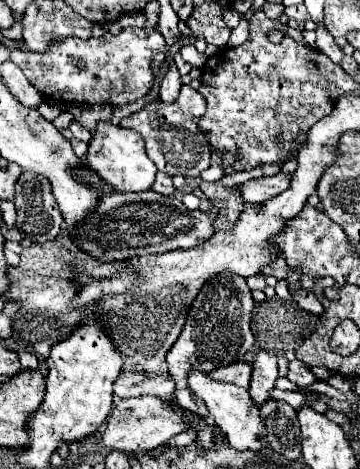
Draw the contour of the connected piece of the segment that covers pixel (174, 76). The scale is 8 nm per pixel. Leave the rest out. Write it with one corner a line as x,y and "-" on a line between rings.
167,52
167,56
165,56
165,62
167,62
167,74
163,76
163,80
161,80
161,100
163,102
167,102
167,104
171,104
175,98
177,98
177,94
179,94
179,88
181,88
181,76
179,76
179,72
177,72
177,68
175,68
175,64
173,64
173,58
171,58
171,54

